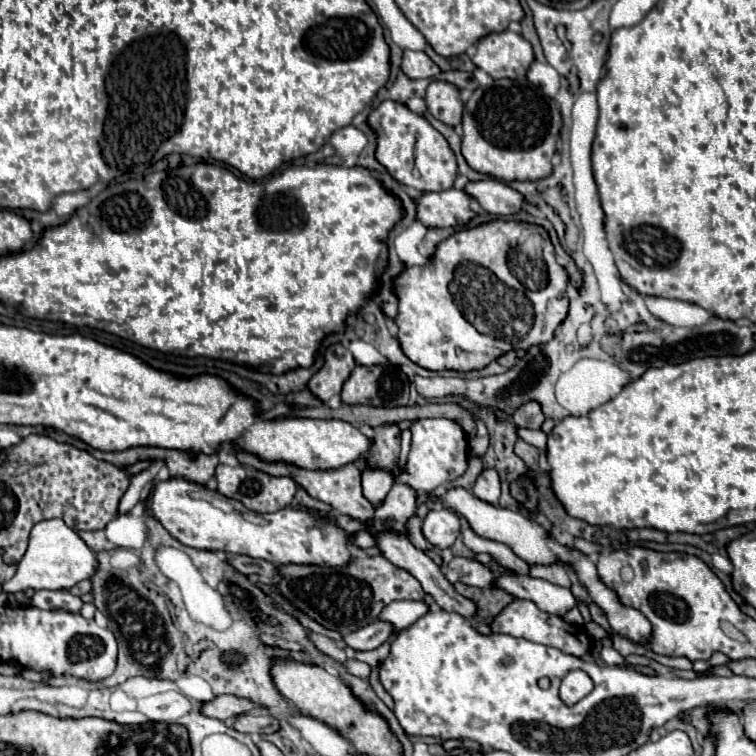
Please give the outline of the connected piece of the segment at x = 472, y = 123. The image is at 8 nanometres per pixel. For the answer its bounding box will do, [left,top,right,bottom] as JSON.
[462,79,562,181]

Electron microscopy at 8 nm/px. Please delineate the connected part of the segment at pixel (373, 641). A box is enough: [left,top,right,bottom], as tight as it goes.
[344,621,394,651]

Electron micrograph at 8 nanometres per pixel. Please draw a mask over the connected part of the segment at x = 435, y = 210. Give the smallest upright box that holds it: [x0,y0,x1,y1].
[418,189,476,227]

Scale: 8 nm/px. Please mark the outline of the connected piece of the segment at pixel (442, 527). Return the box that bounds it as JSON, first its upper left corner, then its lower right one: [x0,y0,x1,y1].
[422,509,460,549]

